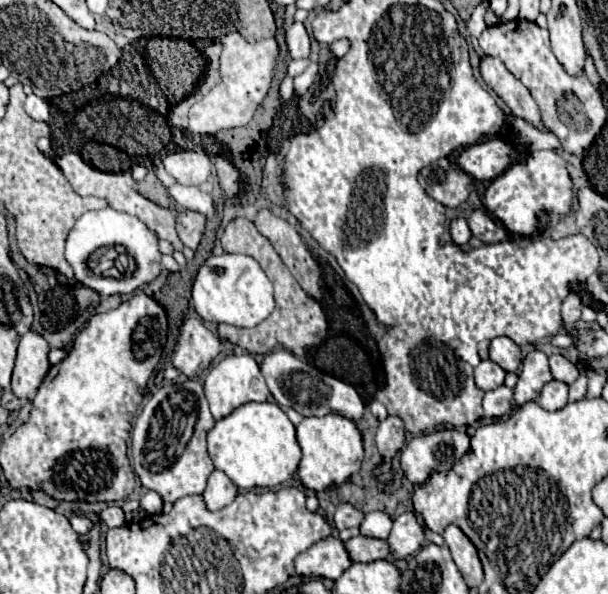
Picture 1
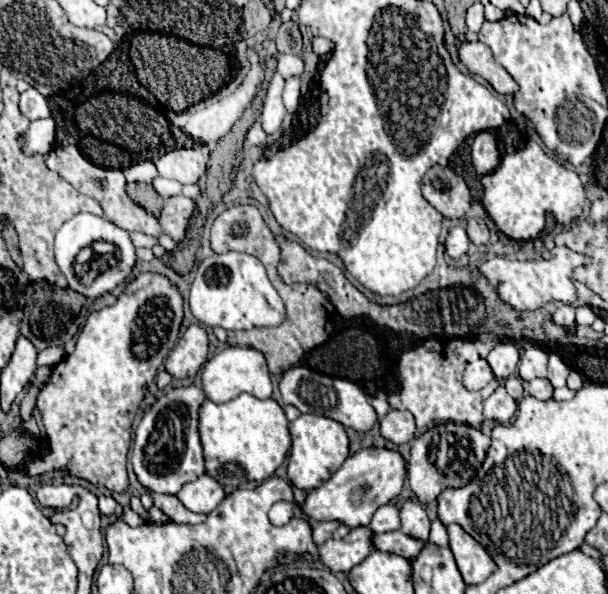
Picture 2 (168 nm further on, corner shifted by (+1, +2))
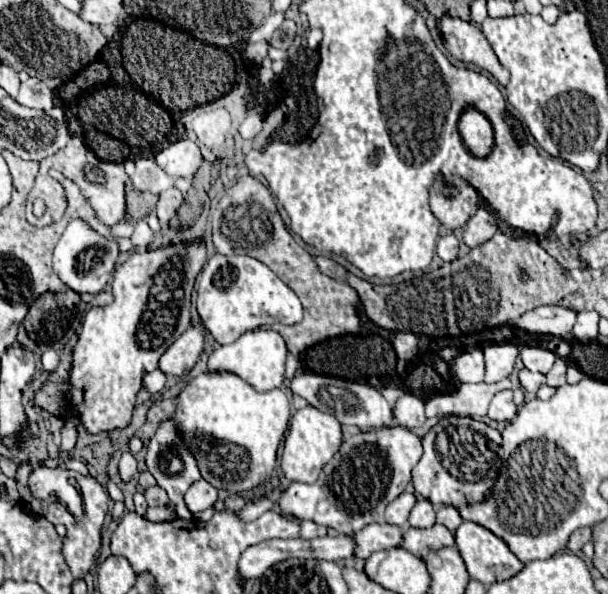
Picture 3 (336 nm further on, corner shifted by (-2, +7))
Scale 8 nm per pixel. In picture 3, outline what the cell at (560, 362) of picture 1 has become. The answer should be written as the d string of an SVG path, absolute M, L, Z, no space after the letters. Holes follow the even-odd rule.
M557 358L555 366L545 374L547 376L547 384L553 386L553 388L563 386L565 384L565 370L567 370L567 364L561 358Z

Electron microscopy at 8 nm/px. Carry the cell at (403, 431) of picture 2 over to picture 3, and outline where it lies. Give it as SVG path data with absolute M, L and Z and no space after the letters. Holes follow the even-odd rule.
M403 394L393 406L395 420L405 428L419 428L425 424L425 402L413 394Z

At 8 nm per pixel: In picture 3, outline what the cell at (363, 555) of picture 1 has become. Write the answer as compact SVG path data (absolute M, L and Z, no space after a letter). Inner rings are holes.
M433 524L431 528L409 528L403 538L403 548L419 558L427 558L431 550L441 550L445 546L455 546L455 534L443 524Z

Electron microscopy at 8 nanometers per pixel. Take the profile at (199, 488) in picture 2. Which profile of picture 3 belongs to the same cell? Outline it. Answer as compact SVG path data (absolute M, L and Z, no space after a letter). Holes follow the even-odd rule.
M207 480L195 482L187 492L185 492L185 506L189 508L191 514L197 514L217 502L217 488L213 488Z

